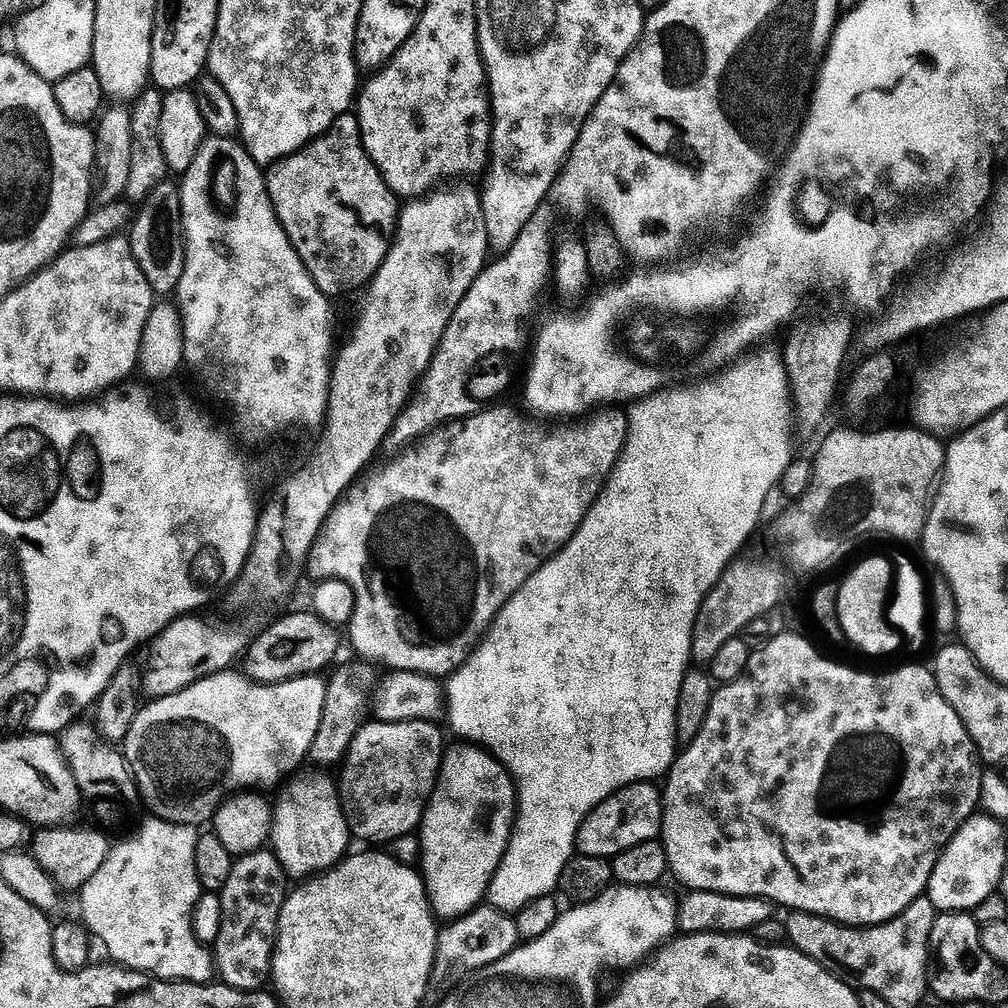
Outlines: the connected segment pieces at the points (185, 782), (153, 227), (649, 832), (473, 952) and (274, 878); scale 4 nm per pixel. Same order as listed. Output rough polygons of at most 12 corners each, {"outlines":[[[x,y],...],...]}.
{"outlines":[[[219,672],[122,741],[153,817],[203,826],[309,759],[329,681]],[[164,178],[139,205],[134,258],[157,297],[184,269],[180,189]],[[655,783],[619,788],[582,822],[581,856],[611,858],[659,837]],[[481,906],[439,929],[435,979],[459,982],[521,940],[509,913]],[[276,853],[237,855],[218,888],[214,972],[269,983],[290,888]]]}

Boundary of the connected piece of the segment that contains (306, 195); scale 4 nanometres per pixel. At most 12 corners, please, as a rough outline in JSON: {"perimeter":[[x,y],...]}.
{"perimeter":[[339,116],[267,169],[324,296],[367,289],[398,197]]}

